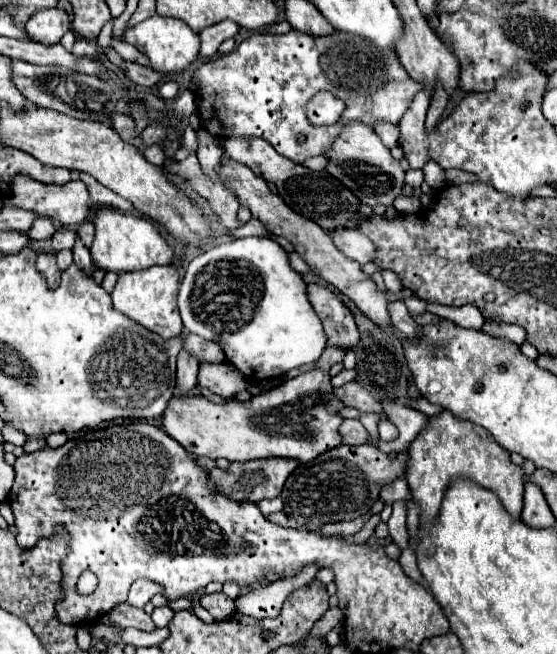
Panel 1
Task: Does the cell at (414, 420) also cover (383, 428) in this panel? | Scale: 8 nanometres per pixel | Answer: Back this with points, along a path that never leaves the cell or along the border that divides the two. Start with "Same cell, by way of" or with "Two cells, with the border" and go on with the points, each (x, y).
Two cells, with the border (386, 418), (388, 418), (388, 421), (391, 421), (395, 425), (395, 428), (398, 428), (399, 431), (399, 437), (396, 440), (392, 441)

